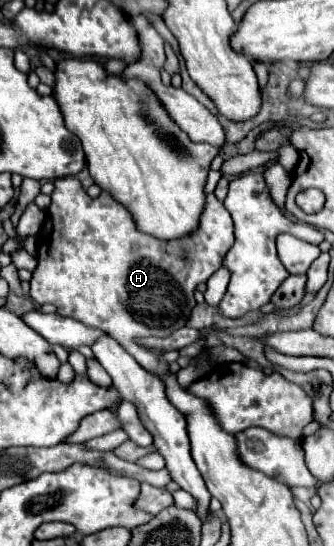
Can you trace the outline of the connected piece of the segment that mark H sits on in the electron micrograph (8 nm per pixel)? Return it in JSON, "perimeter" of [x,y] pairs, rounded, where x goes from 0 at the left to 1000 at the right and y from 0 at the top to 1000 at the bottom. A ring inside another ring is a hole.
{"perimeter":[[[189,324],[165,332],[165,350],[153,357],[153,379],[141,383],[141,401],[111,430],[111,489],[93,511],[93,548],[117,559],[153,555],[189,581],[231,584],[254,595],[296,599],[356,625],[440,679],[500,687],[500,668],[476,661],[476,650],[446,647],[398,628],[404,617],[506,617],[518,606],[554,595],[572,566],[584,562],[578,533],[596,518],[614,518],[662,485],[704,445],[698,401],[674,386],[668,372],[632,353],[602,394],[596,419],[536,441],[482,441],[452,430],[416,427],[374,379],[332,364],[332,357],[302,353],[296,361],[266,361],[260,350],[225,324]]]}

